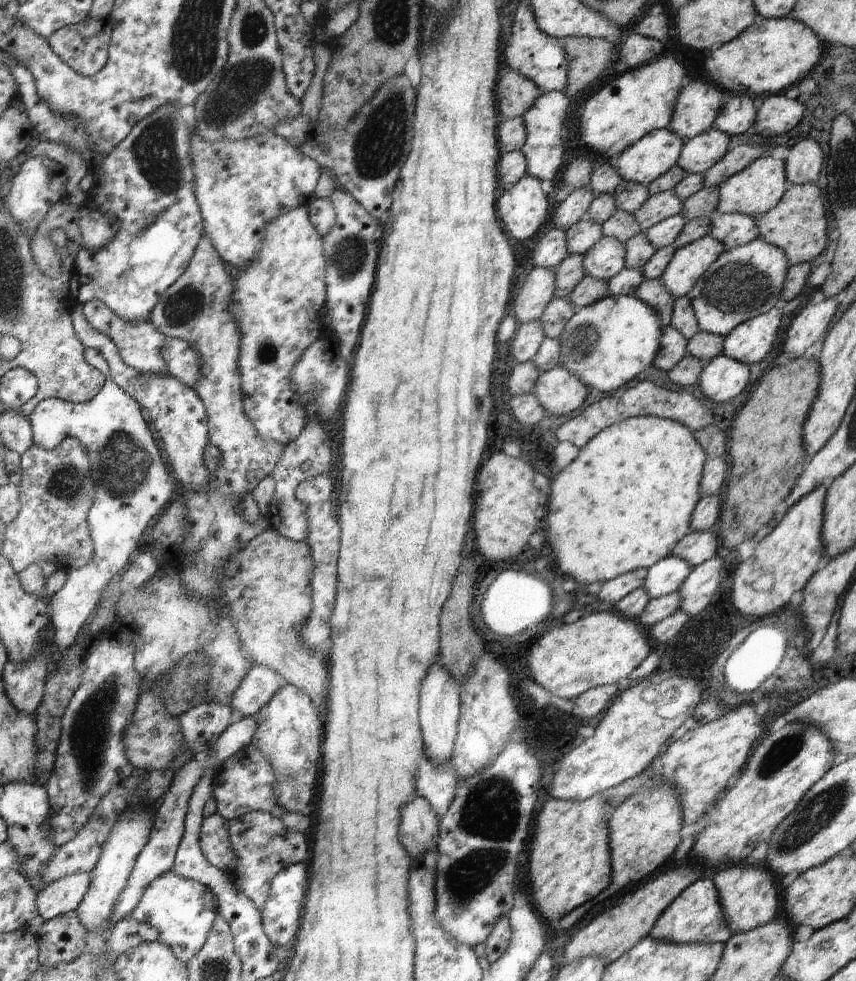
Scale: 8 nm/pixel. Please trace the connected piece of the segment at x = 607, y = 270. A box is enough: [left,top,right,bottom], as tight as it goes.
[585,237,625,281]

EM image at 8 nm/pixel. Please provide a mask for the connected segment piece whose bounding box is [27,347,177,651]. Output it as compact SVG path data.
M85 347L83 355L88 364L91 364L105 376L100 392L97 392L92 400L83 403L71 403L56 397L42 399L32 414L27 416L33 430L33 442L36 446L48 451L52 450L54 445L60 444L66 437L77 438L87 450L94 474L96 494L87 516L93 540L91 559L83 567L69 570L64 587L51 598L52 640L58 651L70 647L80 636L80 632L85 628L85 620L88 620L88 616L95 609L99 600L99 593L112 580L113 576L122 572L140 550L145 530L170 504L177 485L172 472L166 468L150 429L142 419L140 405L112 380L110 367L100 350L94 347Z

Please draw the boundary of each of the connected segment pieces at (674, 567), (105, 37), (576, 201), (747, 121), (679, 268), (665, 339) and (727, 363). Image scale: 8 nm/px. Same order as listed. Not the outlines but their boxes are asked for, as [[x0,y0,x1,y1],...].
[[643,554,691,599],[47,14,113,77],[552,185,595,230],[712,93,757,137],[660,235,725,297],[653,325,689,372],[698,355,750,402]]

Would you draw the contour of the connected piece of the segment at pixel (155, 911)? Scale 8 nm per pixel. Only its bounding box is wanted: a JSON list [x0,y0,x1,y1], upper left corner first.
[130,869,218,964]

